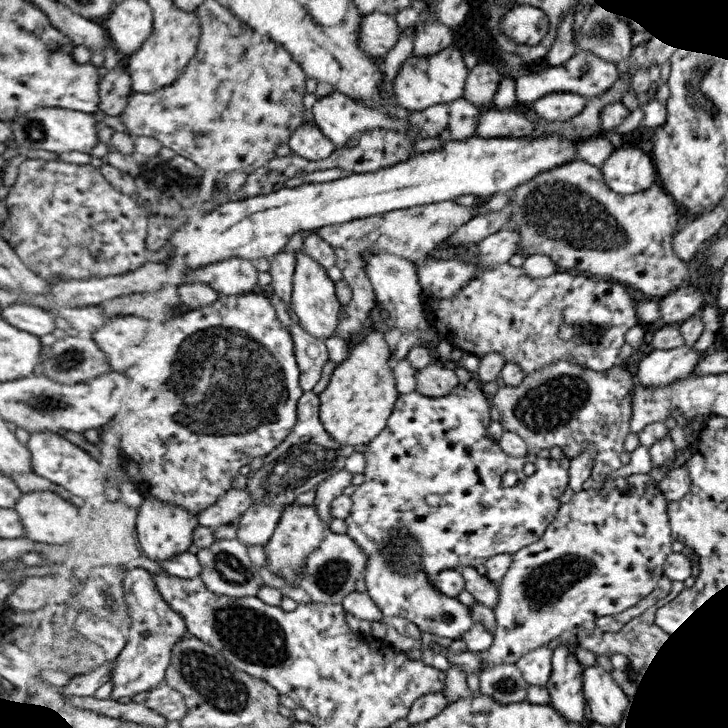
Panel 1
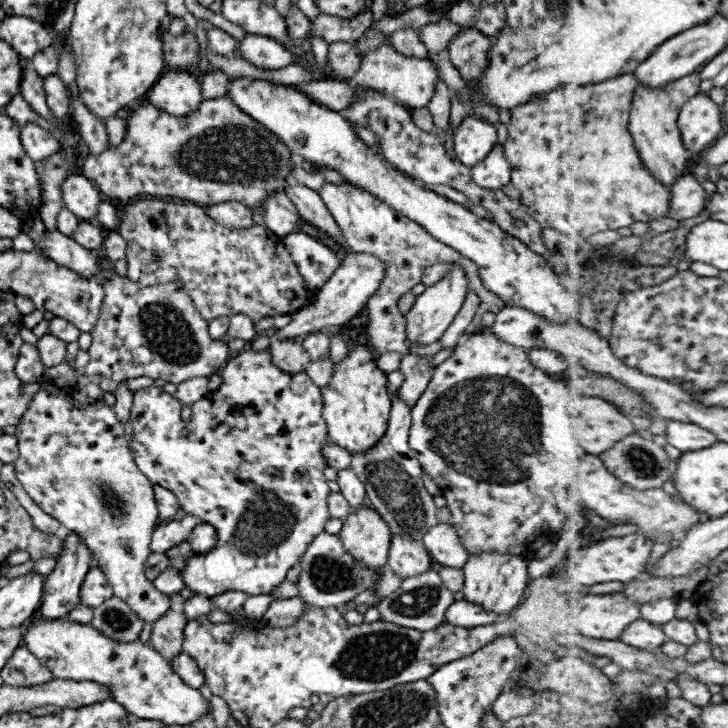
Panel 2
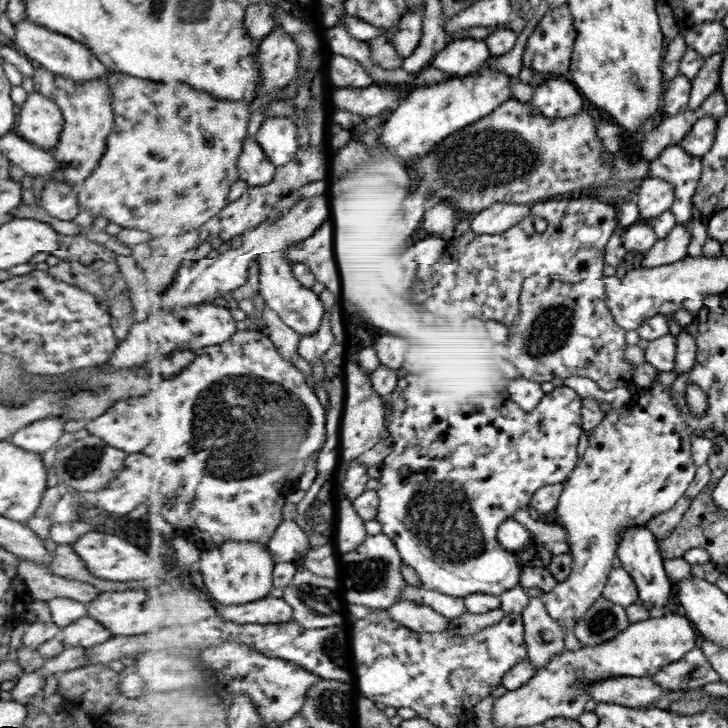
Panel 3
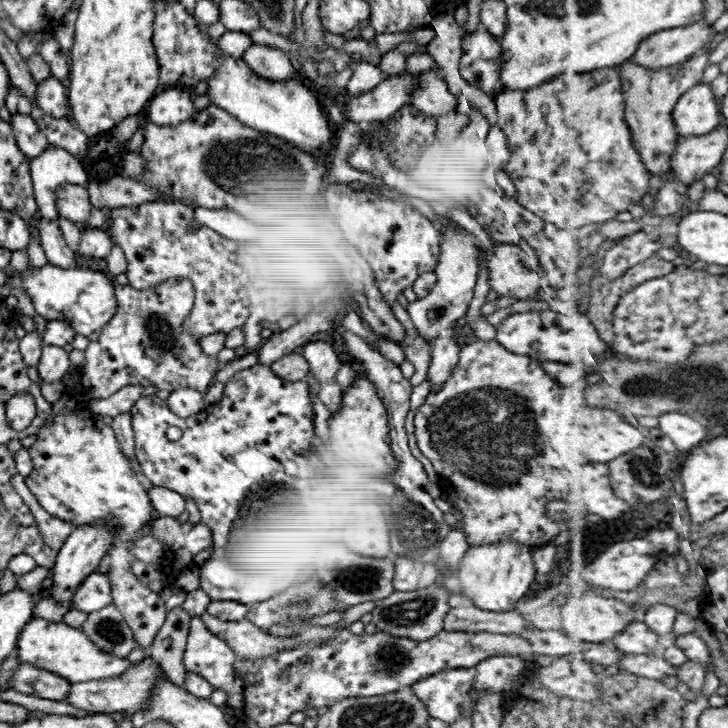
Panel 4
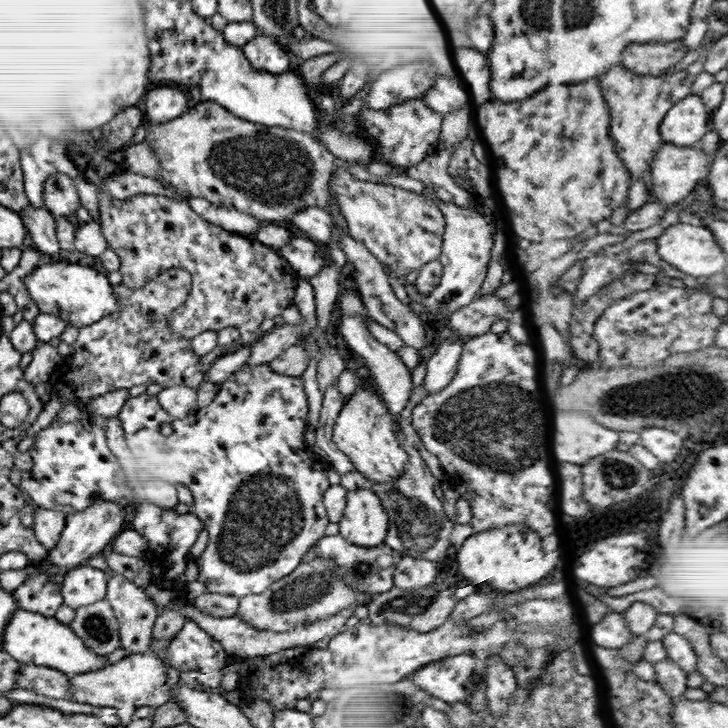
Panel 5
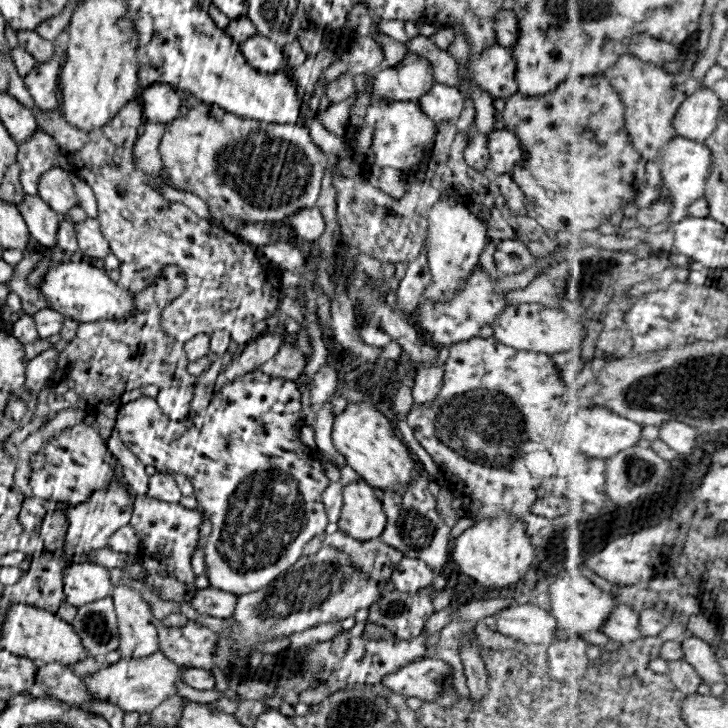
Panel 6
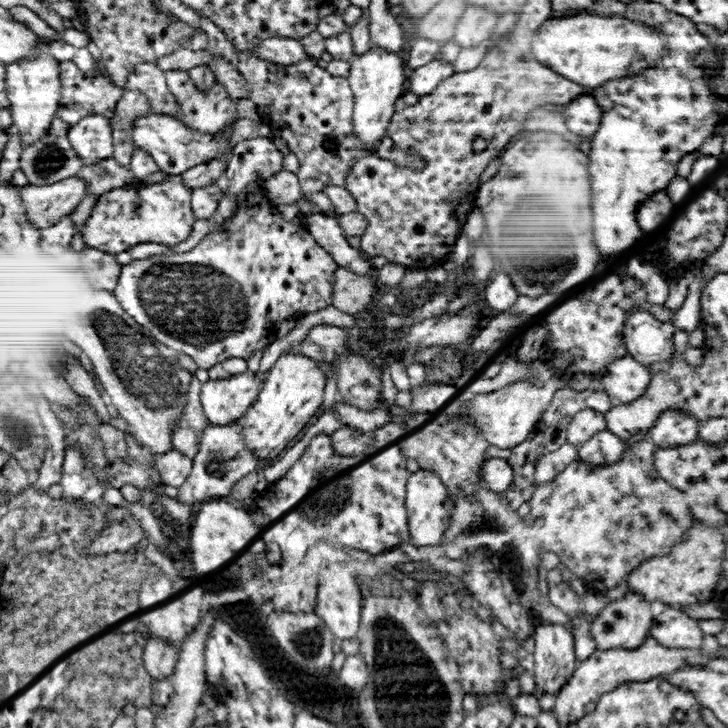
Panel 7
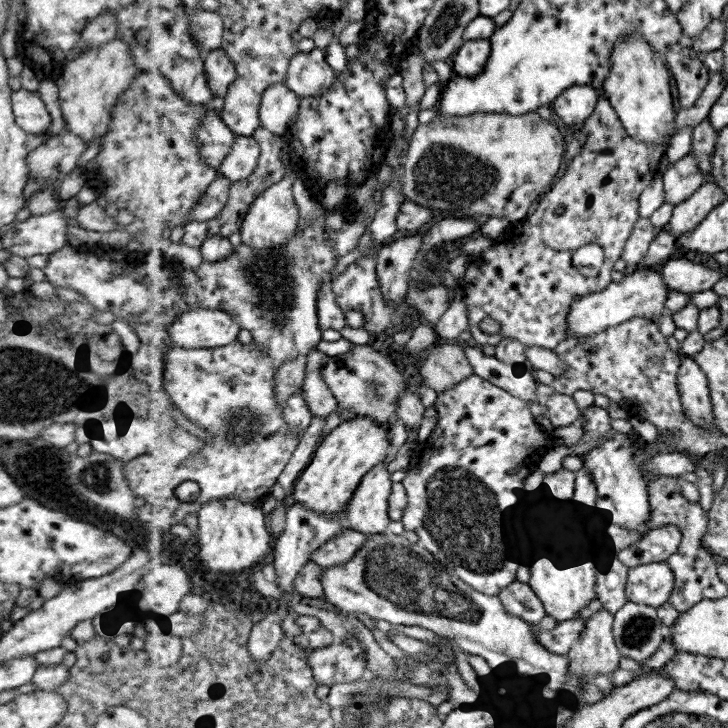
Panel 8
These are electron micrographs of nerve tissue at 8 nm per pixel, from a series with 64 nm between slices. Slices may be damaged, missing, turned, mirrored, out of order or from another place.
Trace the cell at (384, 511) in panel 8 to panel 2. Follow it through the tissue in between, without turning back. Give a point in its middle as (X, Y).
(365, 536)

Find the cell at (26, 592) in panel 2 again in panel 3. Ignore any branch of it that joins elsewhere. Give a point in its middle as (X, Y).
(708, 607)

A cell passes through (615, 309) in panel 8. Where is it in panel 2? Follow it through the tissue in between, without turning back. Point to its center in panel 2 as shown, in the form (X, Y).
(56, 289)

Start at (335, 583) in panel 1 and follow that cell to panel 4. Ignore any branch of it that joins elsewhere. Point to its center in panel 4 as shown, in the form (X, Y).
(352, 579)

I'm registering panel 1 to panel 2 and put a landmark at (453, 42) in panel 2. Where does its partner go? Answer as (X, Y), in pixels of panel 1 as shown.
(390, 31)

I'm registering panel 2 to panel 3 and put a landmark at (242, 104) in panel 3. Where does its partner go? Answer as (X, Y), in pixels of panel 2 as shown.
(508, 105)

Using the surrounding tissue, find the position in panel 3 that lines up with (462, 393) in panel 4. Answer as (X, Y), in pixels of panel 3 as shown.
(272, 384)

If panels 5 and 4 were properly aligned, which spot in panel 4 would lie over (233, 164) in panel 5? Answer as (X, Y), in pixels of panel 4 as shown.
(232, 171)

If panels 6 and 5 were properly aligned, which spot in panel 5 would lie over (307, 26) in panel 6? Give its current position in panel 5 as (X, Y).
(310, 27)

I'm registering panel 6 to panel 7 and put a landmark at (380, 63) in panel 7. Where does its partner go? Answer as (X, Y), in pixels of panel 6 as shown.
(69, 286)

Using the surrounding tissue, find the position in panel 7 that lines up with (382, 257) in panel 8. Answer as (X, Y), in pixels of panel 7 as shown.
(472, 333)

